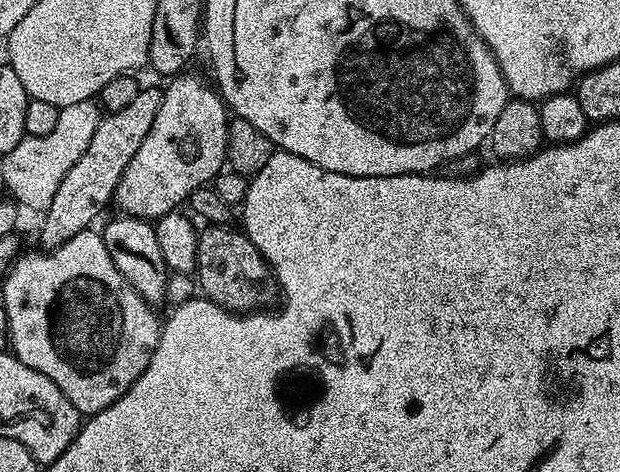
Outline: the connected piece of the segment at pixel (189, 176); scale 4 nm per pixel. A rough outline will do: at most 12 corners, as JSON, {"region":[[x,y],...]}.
{"region":[[197,74],[164,87],[115,206],[156,220],[226,165],[230,111]]}

